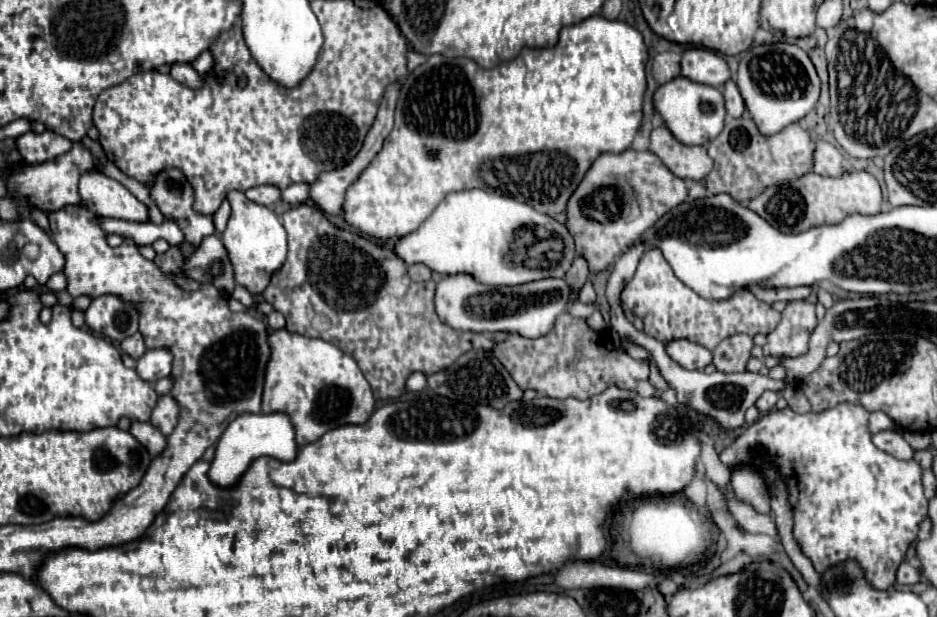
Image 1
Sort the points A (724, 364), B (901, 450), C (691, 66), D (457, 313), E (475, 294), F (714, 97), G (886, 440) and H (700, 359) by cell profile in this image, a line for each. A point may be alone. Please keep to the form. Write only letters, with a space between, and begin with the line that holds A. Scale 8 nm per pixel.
A
B G
C
D E
F
H

